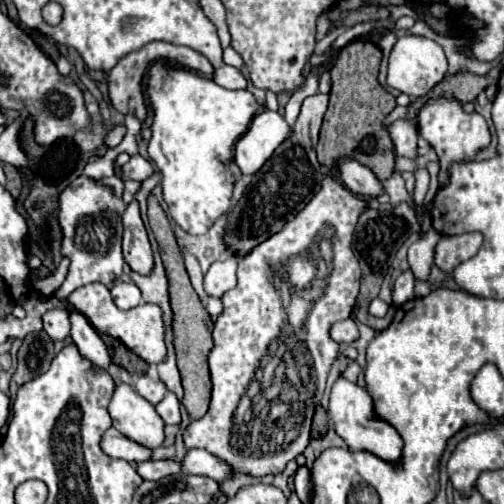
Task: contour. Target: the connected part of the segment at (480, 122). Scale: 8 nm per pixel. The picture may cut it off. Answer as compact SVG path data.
M438 96L426 100L426 104L418 112L418 130L424 140L430 142L430 146L436 150L442 170L440 170L440 184L446 184L446 170L452 162L470 162L474 160L476 152L490 144L490 132L488 124L478 112L466 112L464 104L450 96Z

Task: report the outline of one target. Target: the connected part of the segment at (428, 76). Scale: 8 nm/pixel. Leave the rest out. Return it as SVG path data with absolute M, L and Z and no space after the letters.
M414 34L398 36L388 56L388 86L412 98L418 98L428 94L446 76L446 70L448 70L448 62L444 50L434 40L424 36L414 36Z

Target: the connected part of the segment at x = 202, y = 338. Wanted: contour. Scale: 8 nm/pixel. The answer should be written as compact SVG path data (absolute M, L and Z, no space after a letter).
M154 194L148 196L148 222L154 232L154 238L160 246L160 256L166 268L168 276L168 292L170 292L170 304L172 304L172 330L174 330L174 352L178 360L178 370L182 376L182 386L184 386L184 398L182 404L186 406L190 418L202 418L208 410L210 404L210 372L208 372L208 352L212 350L212 320L206 308L202 306L198 294L194 292L188 272L184 268L184 260L180 254L180 248L176 244L174 232L170 228L170 222L166 218L166 212L162 210L160 202L156 200Z

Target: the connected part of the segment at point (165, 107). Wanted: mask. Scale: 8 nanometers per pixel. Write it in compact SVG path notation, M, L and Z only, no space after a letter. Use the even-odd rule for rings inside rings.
M152 64L148 70L146 92L152 108L152 138L148 142L150 160L158 166L162 174L162 198L168 206L168 216L176 226L188 234L206 234L208 228L228 212L230 198L236 180L242 176L238 164L234 162L234 144L248 130L258 104L250 90L226 90L214 80L200 78L200 74L186 68L166 68L162 64Z

